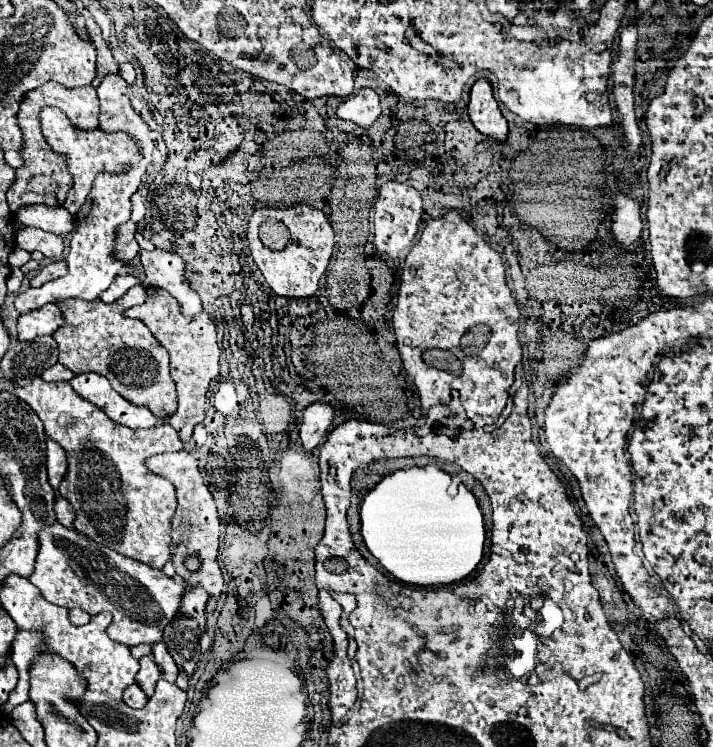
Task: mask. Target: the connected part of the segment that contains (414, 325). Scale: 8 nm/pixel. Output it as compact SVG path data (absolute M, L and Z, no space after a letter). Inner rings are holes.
M449 211L441 219L429 219L423 227L423 235L419 243L409 251L405 259L405 269L401 275L399 287L399 303L393 315L393 327L397 337L397 349L401 353L405 371L417 385L421 409L424 418L433 403L449 405L451 390L459 391L461 405L473 425L485 427L493 425L501 411L509 401L509 389L515 381L515 367L519 365L523 351L517 337L519 331L519 305L515 303L507 283L505 283L505 265L501 255L481 237L477 231L457 213ZM427 349L447 349L462 363L462 372L459 376L441 371L437 367L430 367L423 361L423 351Z

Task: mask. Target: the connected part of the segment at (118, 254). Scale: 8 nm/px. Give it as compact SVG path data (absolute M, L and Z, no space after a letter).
M129 223L129 225L121 225L117 227L115 235L115 249L113 249L113 257L117 261L123 261L123 263L129 263L133 261L137 255L139 255L139 245L135 241L135 231L139 231L137 223Z

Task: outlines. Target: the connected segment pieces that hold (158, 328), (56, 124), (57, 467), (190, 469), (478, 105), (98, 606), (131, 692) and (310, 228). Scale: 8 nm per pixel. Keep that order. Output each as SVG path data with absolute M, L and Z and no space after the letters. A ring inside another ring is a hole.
M147 287L147 301L139 307L127 309L125 317L143 321L153 333L153 337L169 353L171 377L179 393L179 411L177 415L169 417L169 425L179 433L179 439L187 443L193 433L193 427L205 419L205 393L211 379L217 377L219 373L219 347L217 347L215 323L209 319L205 311L201 311L197 317L185 317L175 297L165 293L165 289L153 289L153 287Z
M49 107L49 109L41 111L41 127L43 127L43 135L45 135L47 143L51 145L51 149L67 157L69 173L73 175L75 185L67 193L67 199L65 199L63 207L73 215L85 203L97 173L101 173L101 171L119 173L119 171L127 169L129 165L133 165L141 157L141 153L137 151L135 141L129 135L125 135L125 133L105 133L105 131L99 131L99 129L95 129L95 131L79 131L69 123L65 113L61 109L57 109L57 107Z
M47 439L47 477L53 489L59 487L65 471L67 471L65 451L59 447L59 443Z
M179 451L179 453L161 453L153 455L147 461L147 467L173 481L177 489L177 511L173 517L173 541L171 541L171 559L175 563L177 575L181 575L189 585L199 585L203 587L211 597L219 597L223 591L223 575L217 563L217 547L219 547L219 517L217 517L217 507L213 501L213 495L209 493L207 485L203 483L203 477L197 469L197 461L191 453ZM187 555L197 555L201 557L203 565L197 573L189 573L183 565L183 559Z
M479 79L473 85L467 111L469 111L469 117L471 117L471 121L473 121L473 125L477 127L479 133L493 137L499 143L507 141L509 125L507 125L507 119L499 111L499 105L493 97L489 81Z
M57 521L41 529L37 533L37 541L39 553L29 581L45 595L47 601L67 609L81 607L89 615L101 611L113 613L113 623L109 625L107 633L113 641L123 645L153 645L161 639L163 627L179 609L185 589L183 583L167 577L159 569L119 555L117 551L91 541L77 529L63 527Z
M133 683L133 685L129 685L129 687L125 689L123 701L125 701L129 707L133 707L133 709L141 709L141 707L145 707L147 697L145 697L145 693L141 693L141 687Z
M305 203L289 207L289 209L273 209L273 207L263 207L263 209L255 209L253 215L249 217L249 227L247 227L247 241L249 241L249 249L251 249L251 257L255 261L255 265L261 269L265 281L269 283L269 287L273 289L275 295L283 295L283 297L311 297L317 291L317 283L323 277L331 253L333 253L333 229L329 219L325 217L323 211L313 209ZM265 219L277 219L285 225L291 225L291 243L285 245L285 249L281 251L273 251L269 247L265 247L259 239L259 225Z

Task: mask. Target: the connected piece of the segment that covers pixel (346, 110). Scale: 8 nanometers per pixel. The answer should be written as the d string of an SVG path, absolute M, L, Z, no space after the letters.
M361 89L355 95L343 97L343 101L335 113L341 119L353 121L355 125L359 125L363 129L369 129L381 117L379 95L373 89Z

